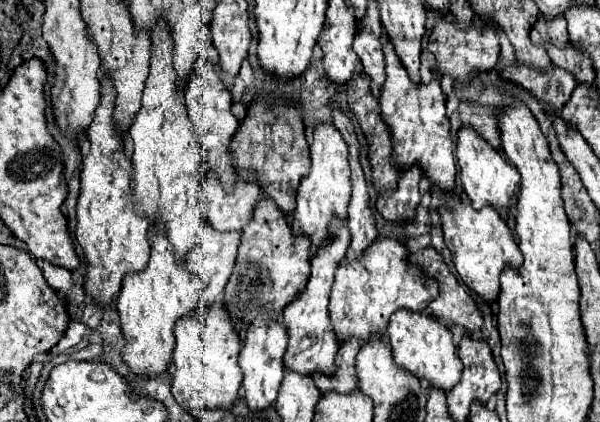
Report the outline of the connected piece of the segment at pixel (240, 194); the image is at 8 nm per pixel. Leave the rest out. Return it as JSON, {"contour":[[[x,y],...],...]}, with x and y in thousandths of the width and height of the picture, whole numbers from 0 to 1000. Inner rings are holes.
{"contour":[[[348,410],[338,429],[338,467],[332,491],[338,500],[338,519],[358,547],[405,547],[405,538],[418,524],[425,481],[438,467],[435,443],[428,434],[395,429],[388,457],[375,457],[365,424]]]}

